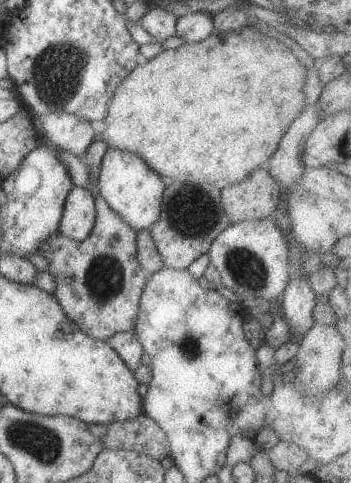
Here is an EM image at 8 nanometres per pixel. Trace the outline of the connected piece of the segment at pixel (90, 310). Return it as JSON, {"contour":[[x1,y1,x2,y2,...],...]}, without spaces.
{"contour":[[100,193,93,196,93,203,95,219,86,239,72,241,54,233,40,243,37,251,48,264,46,271,55,284,52,297,62,313,88,337,106,341,115,333,130,331,135,326,139,297,147,276,136,259,134,229,106,205]]}

